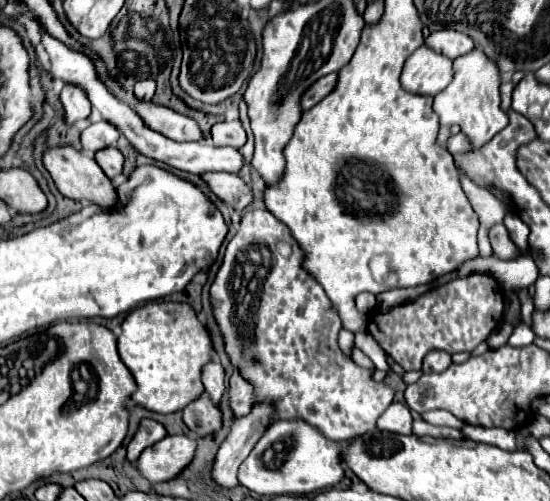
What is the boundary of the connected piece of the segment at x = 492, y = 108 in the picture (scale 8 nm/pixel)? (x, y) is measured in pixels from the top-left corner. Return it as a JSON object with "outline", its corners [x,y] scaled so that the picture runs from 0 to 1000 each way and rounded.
{"outline":[[[864,92],[845,112],[835,112],[824,120],[824,160],[820,168],[791,192],[787,220],[798,228],[802,259],[798,259],[798,283],[809,291],[813,275],[820,271],[816,255],[824,248],[838,251],[838,263],[845,263],[860,287],[860,295],[878,291],[889,283],[907,259],[915,259],[925,248],[925,232],[907,216],[907,172],[911,172],[911,144],[900,120],[885,116],[885,108],[875,100],[875,92]]]}

